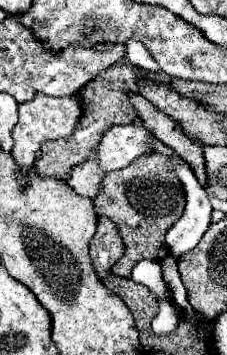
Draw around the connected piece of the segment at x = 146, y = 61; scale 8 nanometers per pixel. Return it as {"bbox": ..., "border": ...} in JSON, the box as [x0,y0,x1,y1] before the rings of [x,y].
{"bbox":[126,40,160,72],"border":[[[128,40],[126,42],[126,58],[138,66],[138,68],[144,68],[144,70],[150,70],[150,72],[160,72],[160,66],[158,62],[152,58],[152,54],[144,48],[144,44],[136,42],[136,40]]]}

